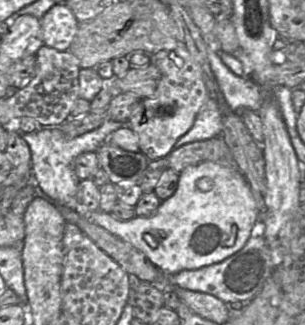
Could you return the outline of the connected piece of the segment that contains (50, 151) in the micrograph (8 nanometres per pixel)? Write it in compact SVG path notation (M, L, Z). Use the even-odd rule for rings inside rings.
M106 119L99 127L76 137L68 137L60 128L43 127L21 134L31 150L31 175L38 192L58 206L75 210L78 183L81 181L74 171L75 158L84 152L97 152L106 137L124 125L127 125L127 122Z

